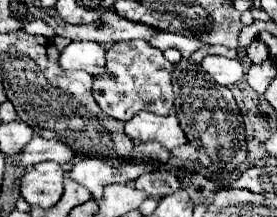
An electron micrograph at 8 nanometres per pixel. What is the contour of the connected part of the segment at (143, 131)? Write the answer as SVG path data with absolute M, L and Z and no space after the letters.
M139 111L131 121L125 123L125 133L131 139L139 139L139 141L155 139L169 151L187 143L187 137L179 127L179 121L175 115L161 117L149 111Z

